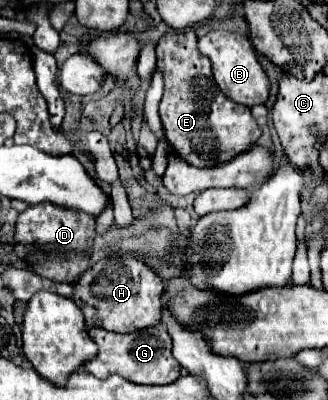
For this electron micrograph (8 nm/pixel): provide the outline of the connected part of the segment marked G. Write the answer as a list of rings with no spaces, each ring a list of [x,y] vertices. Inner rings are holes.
[[[164,324],[162,330],[152,326],[134,334],[120,334],[104,328],[90,328],[88,334],[98,344],[98,354],[84,362],[84,368],[94,376],[106,378],[110,374],[118,374],[136,384],[170,384],[180,376],[180,364],[172,356],[172,340]]]

